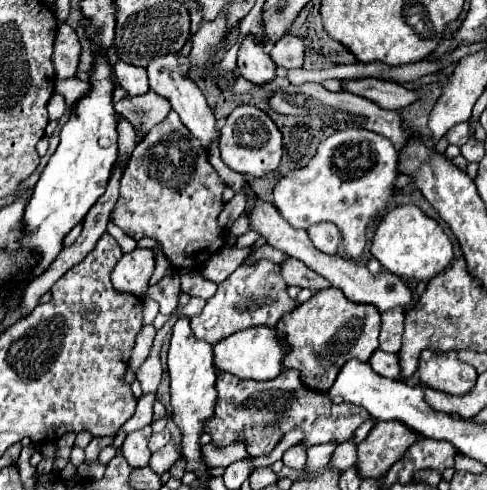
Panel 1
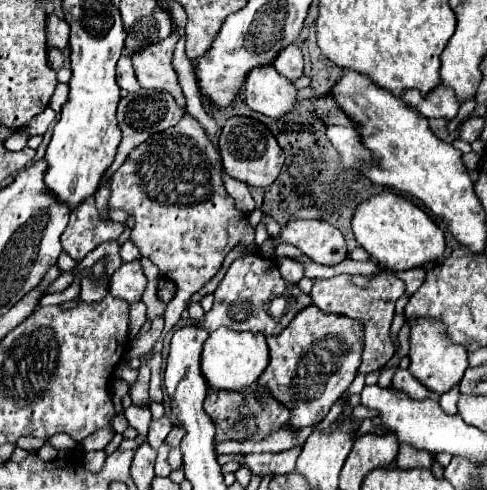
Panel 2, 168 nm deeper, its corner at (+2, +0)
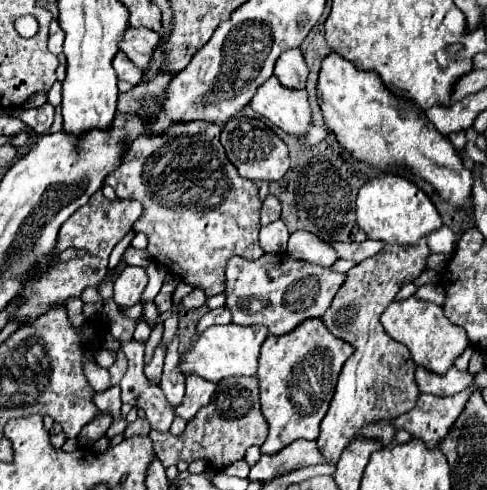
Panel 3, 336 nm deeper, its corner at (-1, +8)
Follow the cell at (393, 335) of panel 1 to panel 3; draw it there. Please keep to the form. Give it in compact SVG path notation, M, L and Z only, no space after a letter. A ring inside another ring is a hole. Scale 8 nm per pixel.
M427 240L415 248L399 248L397 244L385 246L375 256L355 264L345 274L345 282L337 290L331 308L323 314L327 328L355 346L355 352L343 366L335 396L329 410L321 422L321 434L315 440L325 462L335 466L341 452L349 442L361 432L363 426L375 424L379 420L393 420L415 406L419 390L415 388L413 370L415 362L409 356L407 346L387 336L383 324L379 322L383 310L393 302L395 294L403 284L413 282L425 268L425 258L429 256Z

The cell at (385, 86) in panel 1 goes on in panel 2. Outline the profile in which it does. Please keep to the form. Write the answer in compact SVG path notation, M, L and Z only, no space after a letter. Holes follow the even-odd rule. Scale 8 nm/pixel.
M442 84L436 90L432 90L426 98L422 98L418 90L406 90L404 92L404 102L410 104L420 114L424 114L426 118L452 120L458 114L458 108L460 108L460 102L456 100L456 94Z

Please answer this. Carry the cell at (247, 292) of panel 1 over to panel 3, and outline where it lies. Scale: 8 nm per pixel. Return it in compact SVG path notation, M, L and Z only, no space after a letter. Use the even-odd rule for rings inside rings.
M263 254L257 260L233 256L225 270L225 282L225 306L231 312L233 324L263 324L269 334L281 336L291 332L305 318L323 316L339 284L343 284L343 274L295 260L287 254Z

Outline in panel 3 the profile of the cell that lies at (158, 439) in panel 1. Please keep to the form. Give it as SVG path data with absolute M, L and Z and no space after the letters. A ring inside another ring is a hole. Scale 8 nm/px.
M129 340L121 342L121 350L129 360L129 368L119 382L121 396L125 402L139 406L145 410L151 428L157 432L169 432L169 426L175 418L171 404L165 400L159 386L149 384L147 376L143 374L143 354L145 354L145 340Z

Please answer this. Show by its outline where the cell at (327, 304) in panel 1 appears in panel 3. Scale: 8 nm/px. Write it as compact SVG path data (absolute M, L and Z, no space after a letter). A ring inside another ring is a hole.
M307 318L283 336L269 336L259 356L261 412L269 424L269 436L261 446L263 454L275 454L297 438L315 440L319 424L335 392L335 380L351 356L349 342L335 338L321 318Z

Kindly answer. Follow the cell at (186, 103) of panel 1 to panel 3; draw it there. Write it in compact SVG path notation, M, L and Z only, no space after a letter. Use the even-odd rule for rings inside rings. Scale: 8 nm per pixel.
M127 28L123 42L119 46L137 68L147 70L159 40L161 40L161 36L157 32L143 30L143 28Z

